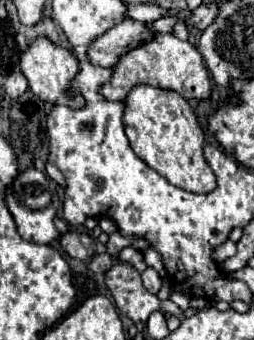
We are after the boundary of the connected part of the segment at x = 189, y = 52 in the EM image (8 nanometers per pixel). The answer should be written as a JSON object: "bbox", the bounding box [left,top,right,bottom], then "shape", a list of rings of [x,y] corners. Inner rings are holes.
{"bbox":[101,34,213,102],"shape":[[[155,34],[155,38],[151,42],[127,52],[115,64],[113,78],[111,78],[111,82],[107,82],[101,88],[101,94],[107,100],[123,102],[127,98],[129,90],[139,84],[173,90],[173,92],[181,94],[185,100],[193,100],[193,98],[207,100],[213,90],[213,82],[209,80],[209,72],[207,72],[207,66],[203,62],[203,56],[199,54],[199,50],[189,42],[175,38],[173,34]]]}

